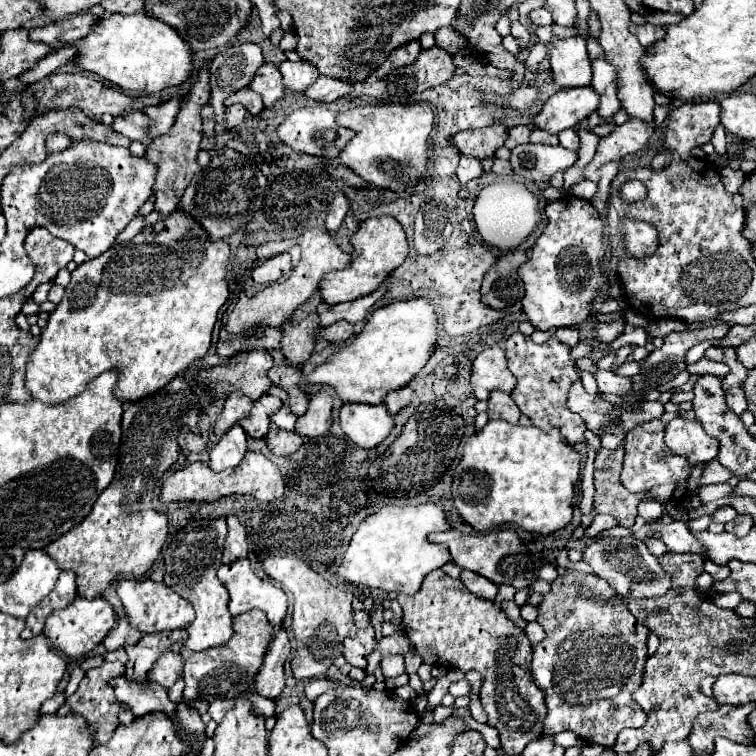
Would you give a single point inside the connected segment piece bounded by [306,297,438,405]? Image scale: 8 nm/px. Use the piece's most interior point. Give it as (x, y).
(397, 341)

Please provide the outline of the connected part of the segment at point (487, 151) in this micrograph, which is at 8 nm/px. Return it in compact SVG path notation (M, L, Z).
M494 123L490 127L460 131L452 135L452 143L458 147L462 155L486 159L486 157L492 157L494 151L504 145L506 137L508 137L508 129L500 123Z

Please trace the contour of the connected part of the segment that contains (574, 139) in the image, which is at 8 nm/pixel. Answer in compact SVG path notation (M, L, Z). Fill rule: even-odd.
M566 129L566 131L562 131L560 135L560 145L562 147L566 147L566 149L570 149L570 151L576 151L578 149L578 133L574 131L574 129Z

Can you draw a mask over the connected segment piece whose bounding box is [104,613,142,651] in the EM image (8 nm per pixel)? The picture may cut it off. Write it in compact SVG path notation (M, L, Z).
M124 613L124 615L118 619L114 631L110 631L110 633L106 635L104 645L106 645L108 651L112 651L112 649L118 649L118 647L132 645L132 643L136 643L140 637L142 637L142 633L130 623L128 615Z

